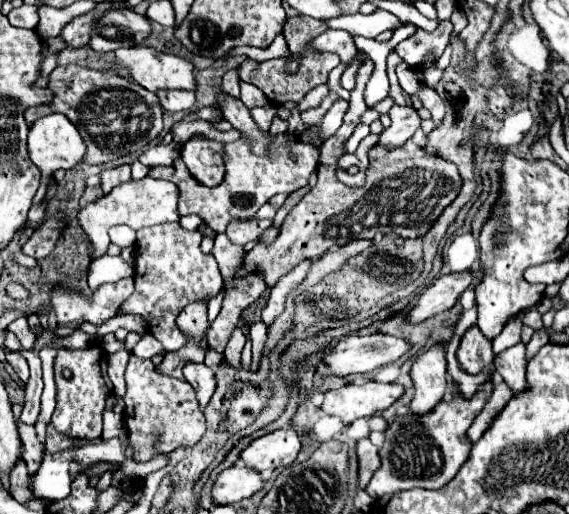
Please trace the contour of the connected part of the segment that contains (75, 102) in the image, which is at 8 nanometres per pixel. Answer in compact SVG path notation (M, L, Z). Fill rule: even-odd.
M73 64L57 66L49 74L47 88L51 88L53 100L49 104L27 108L25 120L27 124L33 124L37 118L51 112L65 114L85 140L85 164L103 164L129 152L141 152L143 146L157 138L163 130L163 108L159 98L153 92L147 92L143 86L129 82L113 72L97 72Z

